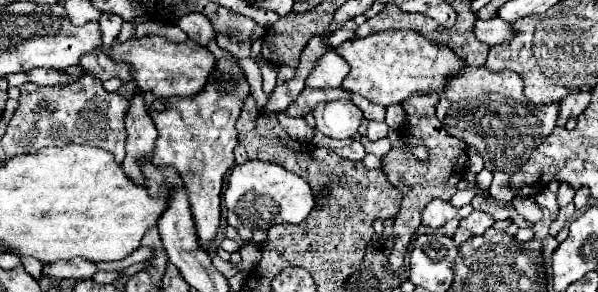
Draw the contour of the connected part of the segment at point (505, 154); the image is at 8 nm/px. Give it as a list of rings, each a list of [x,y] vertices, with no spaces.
[[[485,66],[465,70],[449,82],[449,90],[439,96],[437,118],[445,130],[463,140],[467,146],[479,150],[485,160],[485,168],[493,172],[489,192],[495,200],[511,202],[513,192],[509,190],[509,178],[523,166],[531,150],[537,148],[555,128],[557,102],[549,106],[535,106],[523,94],[523,82],[515,72],[489,72]]]

